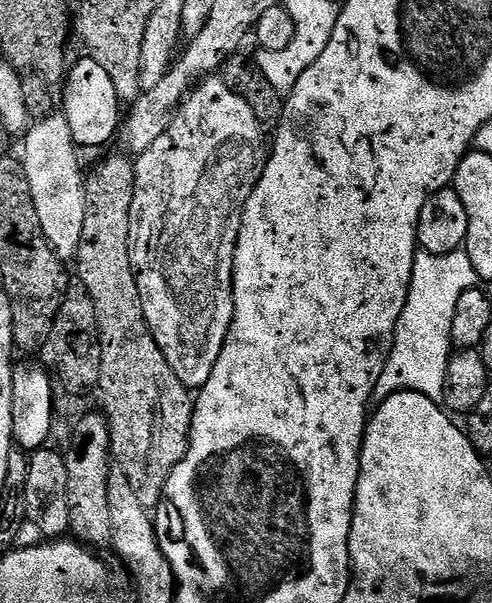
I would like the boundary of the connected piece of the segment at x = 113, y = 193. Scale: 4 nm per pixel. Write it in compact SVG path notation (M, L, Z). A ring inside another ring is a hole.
M112 155L87 172L84 191L88 204L74 266L80 274L79 283L94 301L98 317L102 345L98 391L104 394L102 411L108 421L115 466L126 473L126 481L130 481L139 503L156 509L161 506L170 473L186 457L194 395L178 381L144 320L128 244L135 180L133 160L124 155Z

